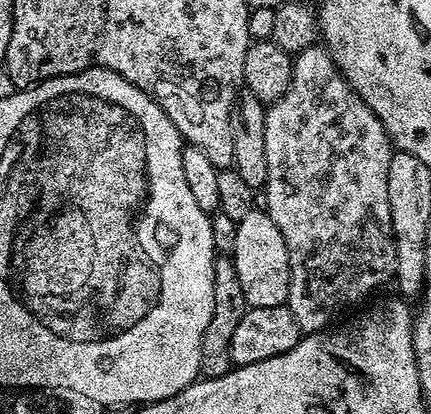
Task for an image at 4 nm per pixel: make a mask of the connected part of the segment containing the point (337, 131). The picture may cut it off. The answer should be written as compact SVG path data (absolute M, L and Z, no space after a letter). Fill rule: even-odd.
M316 43L307 49L302 49L293 57L293 75L289 91L281 99L266 106L265 115L265 159L269 162L269 175L265 192L268 205L265 212L277 223L277 231L281 231L281 239L285 239L285 247L289 251L289 295L287 296L287 310L297 319L300 334L321 333L336 320L335 313L363 301L374 289L382 287L386 281L390 282L395 276L397 267L397 247L393 235L393 223L389 211L389 159L393 152L391 137L381 127L381 119L373 115L369 103L361 99L353 91L353 87L343 77L343 72L335 65L335 60L322 44Z

